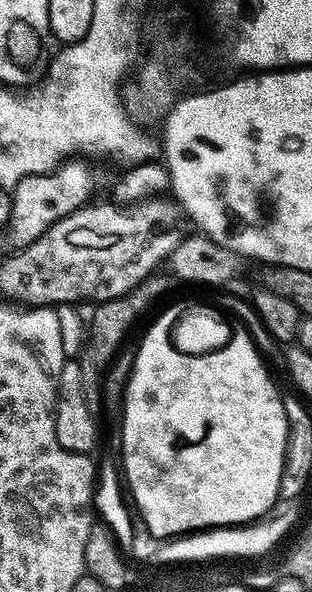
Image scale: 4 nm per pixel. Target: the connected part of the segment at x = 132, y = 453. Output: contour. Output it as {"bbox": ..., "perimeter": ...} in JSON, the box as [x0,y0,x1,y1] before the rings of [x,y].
{"bbox":[119,324,288,540],"perimeter":[[[153,324],[153,327],[146,332],[141,347],[138,350],[136,348],[133,368],[124,388],[119,462],[123,467],[127,489],[134,494],[135,504],[143,521],[157,539],[166,540],[173,537],[176,539],[178,536],[205,531],[212,527],[236,527],[238,524],[252,523],[254,520],[264,519],[273,510],[272,506],[278,505],[280,474],[283,472],[285,445],[288,442],[287,414],[284,411],[282,391],[277,391],[277,386],[273,383],[263,359],[265,358],[257,343],[245,328],[237,333],[237,338],[233,338],[233,346],[229,346],[229,350],[221,350],[221,354],[213,354],[213,358],[181,358],[181,354],[173,354],[173,350],[165,346],[165,337],[160,325],[157,324]]]}

